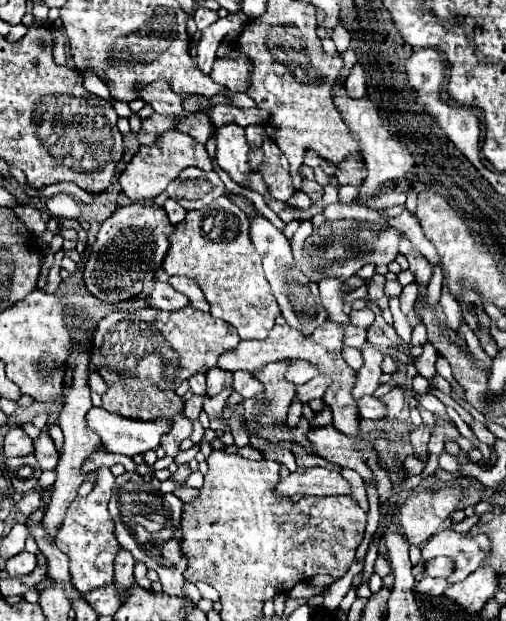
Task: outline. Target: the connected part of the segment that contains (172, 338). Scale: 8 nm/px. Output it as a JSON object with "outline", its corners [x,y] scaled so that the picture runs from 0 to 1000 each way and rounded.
{"outline":[[[379,491],[348,501],[308,501],[300,494],[225,501],[190,523],[178,585],[213,623],[237,620],[273,630],[300,617],[312,626],[348,626],[383,601],[411,601],[427,588],[427,575],[462,562],[470,552],[474,543],[455,520],[423,514],[415,504],[391,501]]]}

